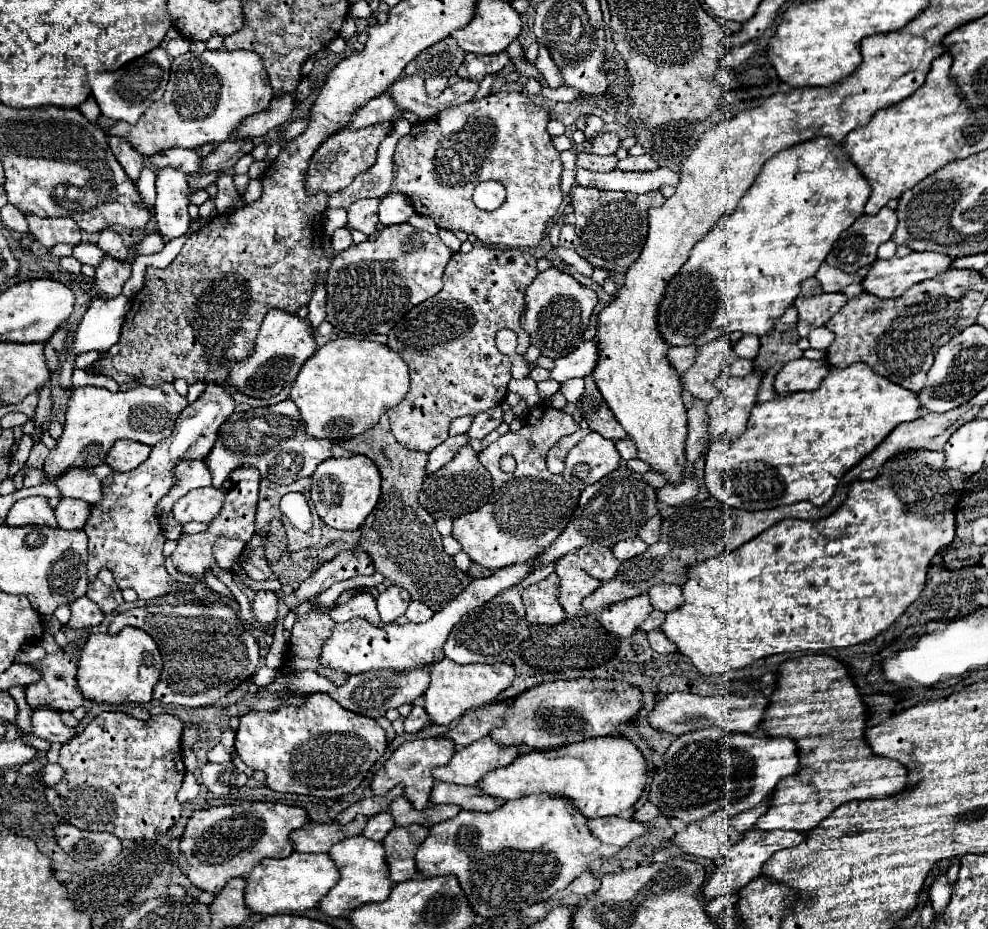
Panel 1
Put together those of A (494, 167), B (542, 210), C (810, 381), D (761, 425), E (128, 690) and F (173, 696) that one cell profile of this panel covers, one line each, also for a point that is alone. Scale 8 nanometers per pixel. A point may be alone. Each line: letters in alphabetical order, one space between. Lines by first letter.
A B
C
D
E
F

